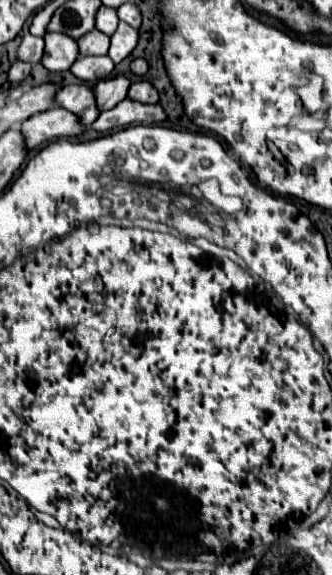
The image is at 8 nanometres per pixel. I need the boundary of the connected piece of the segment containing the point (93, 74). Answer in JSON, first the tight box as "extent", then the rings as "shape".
{"extent":[71,56,115,84],"shape":[[[81,56],[71,66],[71,72],[77,78],[81,78],[83,82],[93,84],[97,80],[107,78],[113,68],[115,68],[115,64],[113,64],[113,60],[109,56]]]}

